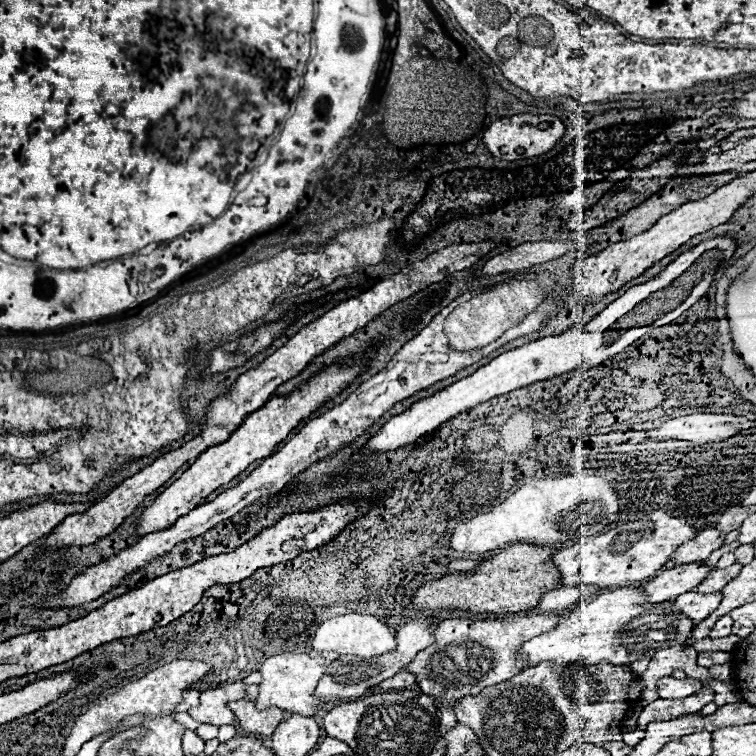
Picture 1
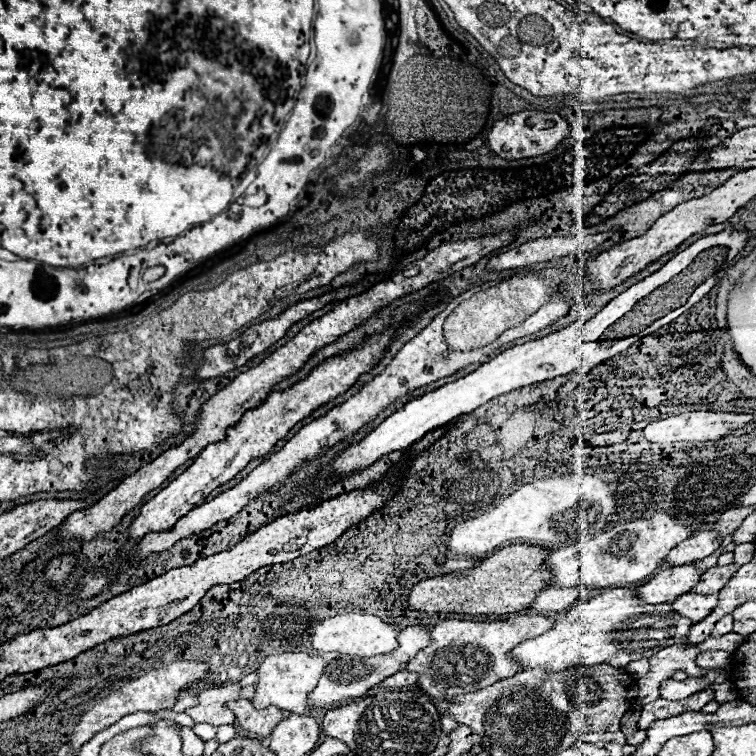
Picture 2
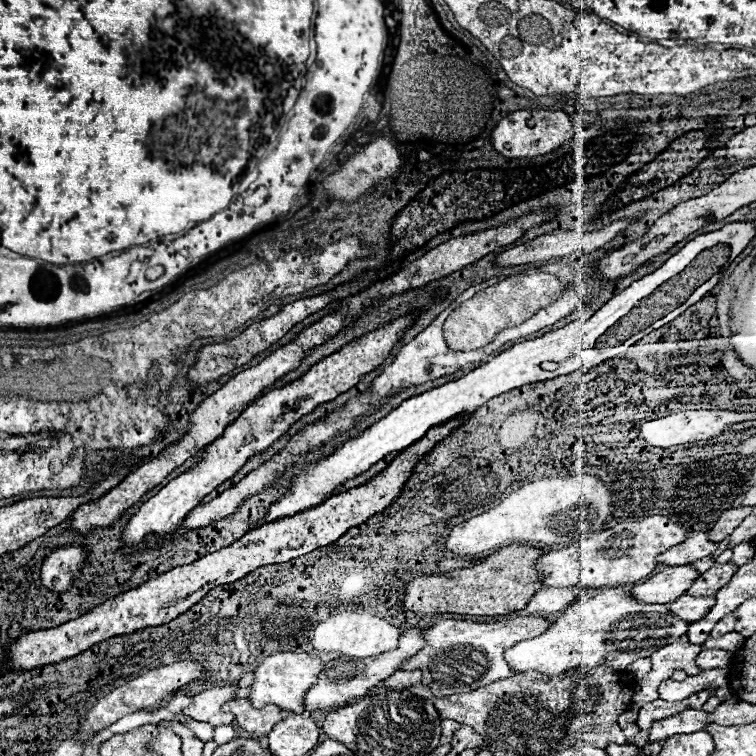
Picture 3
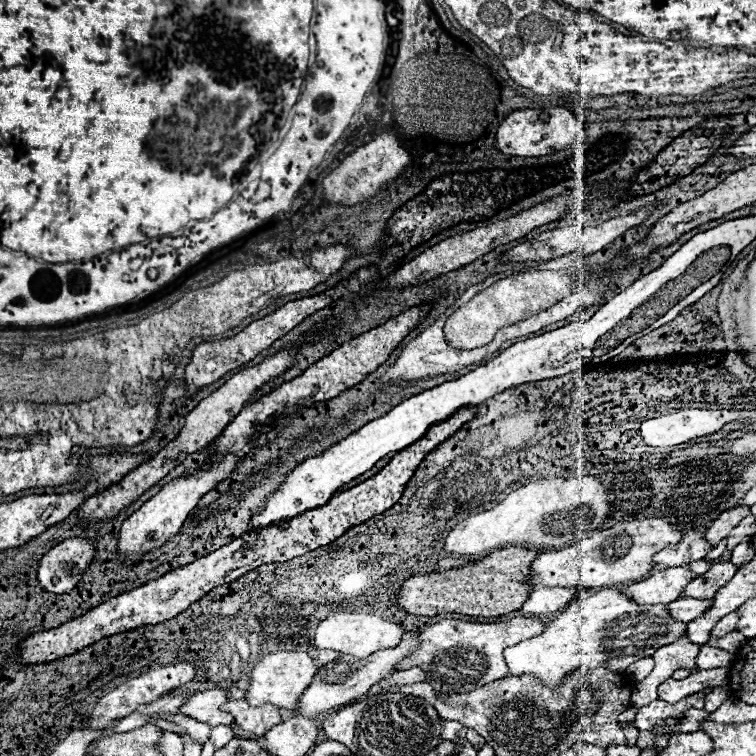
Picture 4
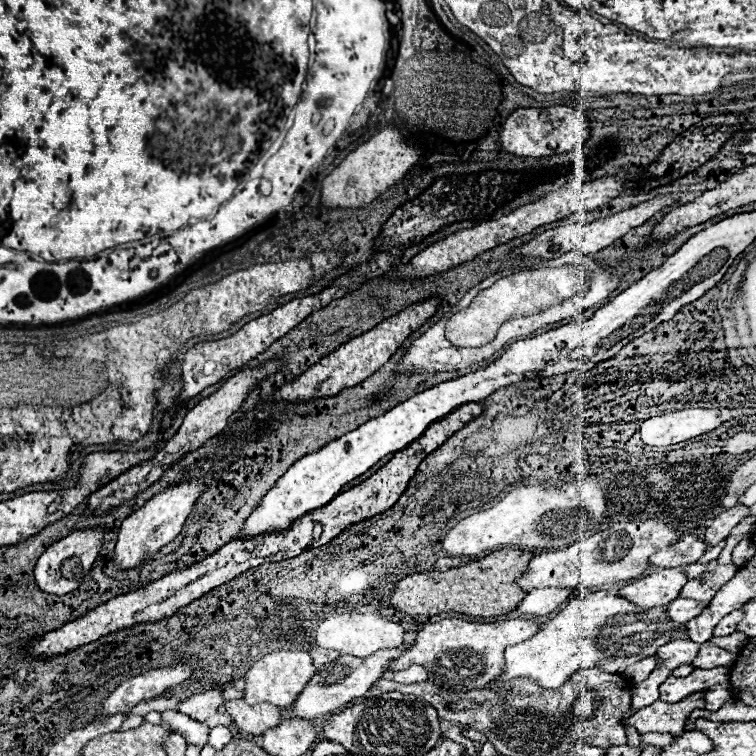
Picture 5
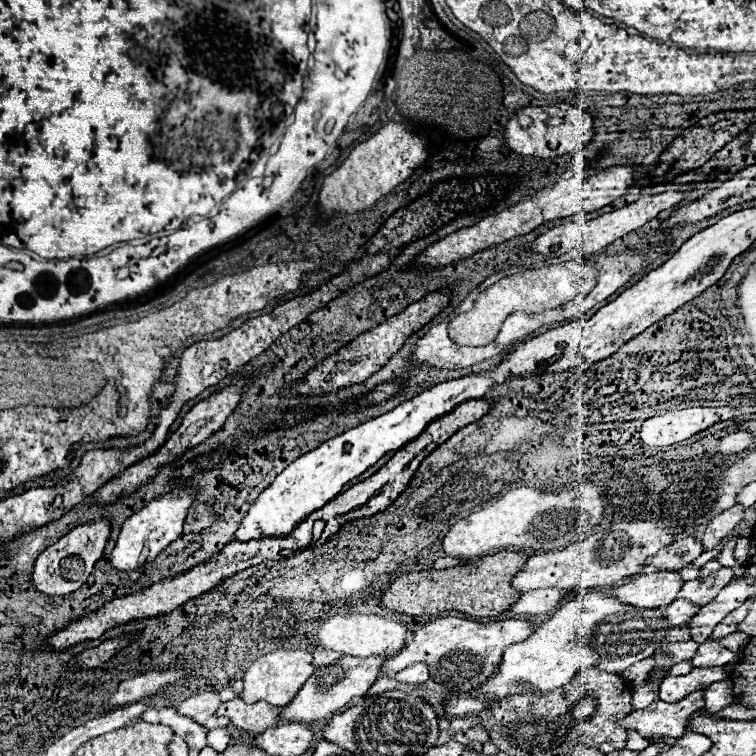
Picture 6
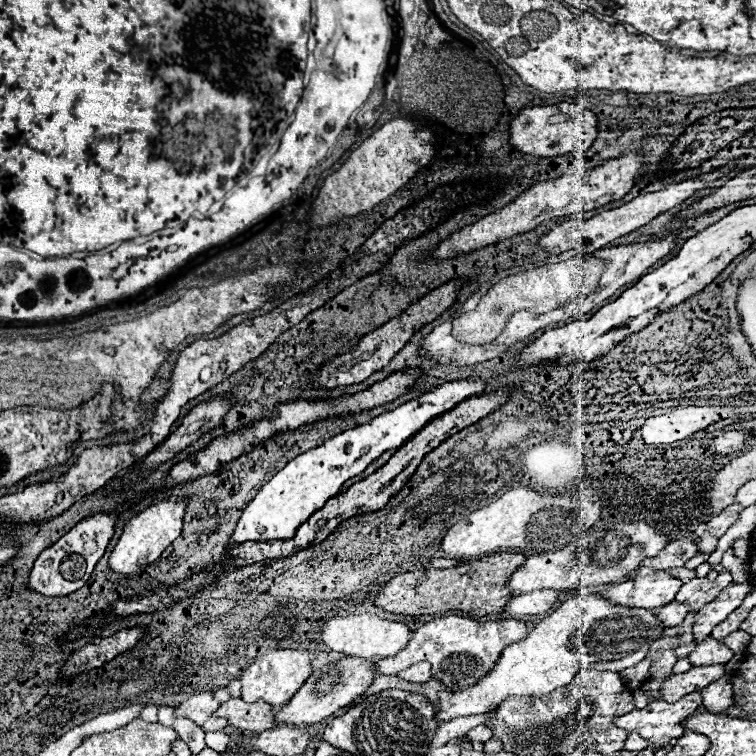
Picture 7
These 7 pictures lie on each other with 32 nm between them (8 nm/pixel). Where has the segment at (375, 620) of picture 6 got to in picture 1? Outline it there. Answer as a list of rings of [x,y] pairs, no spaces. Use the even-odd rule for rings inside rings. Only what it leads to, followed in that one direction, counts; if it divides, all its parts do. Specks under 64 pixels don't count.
[[[342,614],[336,618],[330,618],[322,622],[314,634],[312,648],[318,652],[338,652],[338,654],[354,654],[354,656],[380,656],[386,652],[392,652],[396,648],[396,630],[382,624],[374,616],[366,614]]]

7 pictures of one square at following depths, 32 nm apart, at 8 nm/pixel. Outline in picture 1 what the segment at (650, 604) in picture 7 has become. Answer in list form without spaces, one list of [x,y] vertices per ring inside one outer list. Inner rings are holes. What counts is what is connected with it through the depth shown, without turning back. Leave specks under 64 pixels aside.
[[[700,564],[674,566],[654,576],[646,586],[642,586],[642,592],[648,596],[648,602],[652,604],[674,602],[680,594],[694,590],[710,570],[712,568]]]

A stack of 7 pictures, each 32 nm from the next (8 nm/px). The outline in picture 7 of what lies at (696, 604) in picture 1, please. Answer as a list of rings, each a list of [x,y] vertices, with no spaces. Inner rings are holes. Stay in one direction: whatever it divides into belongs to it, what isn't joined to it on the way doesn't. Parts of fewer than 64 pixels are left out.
[[[674,600],[668,606],[664,606],[656,618],[660,618],[664,628],[672,628],[672,626],[678,626],[686,618],[688,612],[690,612],[690,608],[686,604],[680,604]]]

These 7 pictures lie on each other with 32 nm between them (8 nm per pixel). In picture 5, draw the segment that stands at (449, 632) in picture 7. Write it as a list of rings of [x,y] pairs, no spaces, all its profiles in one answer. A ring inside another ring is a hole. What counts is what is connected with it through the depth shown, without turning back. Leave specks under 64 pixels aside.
[[[442,618],[434,624],[426,624],[420,632],[416,632],[410,648],[396,658],[386,674],[394,674],[398,670],[406,670],[412,664],[422,664],[428,670],[428,678],[450,692],[468,692],[486,686],[496,680],[504,670],[504,648],[524,638],[532,638],[538,632],[538,624],[526,618],[500,620],[500,622],[468,622],[460,618]]]

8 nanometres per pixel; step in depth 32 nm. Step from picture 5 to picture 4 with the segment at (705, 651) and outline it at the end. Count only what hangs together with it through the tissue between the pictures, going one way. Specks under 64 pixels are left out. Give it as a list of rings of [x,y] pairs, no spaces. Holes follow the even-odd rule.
[[[708,644],[700,646],[700,654],[696,658],[696,668],[728,668],[734,660],[734,654],[720,650],[720,648],[712,648]]]

